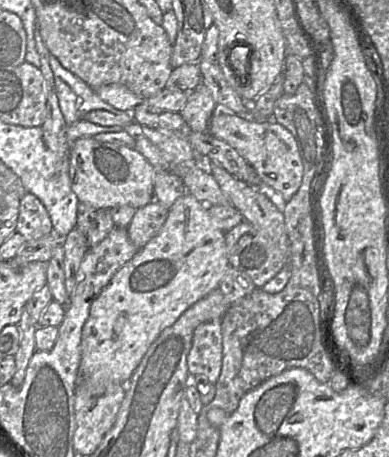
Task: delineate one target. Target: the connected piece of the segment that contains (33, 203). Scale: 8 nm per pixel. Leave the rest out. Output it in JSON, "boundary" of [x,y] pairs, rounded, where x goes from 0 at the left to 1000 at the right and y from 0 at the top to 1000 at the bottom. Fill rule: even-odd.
{"boundary":[[[69,420],[51,438],[41,508],[67,527],[95,525],[136,505],[136,492],[108,442],[85,425]]]}

